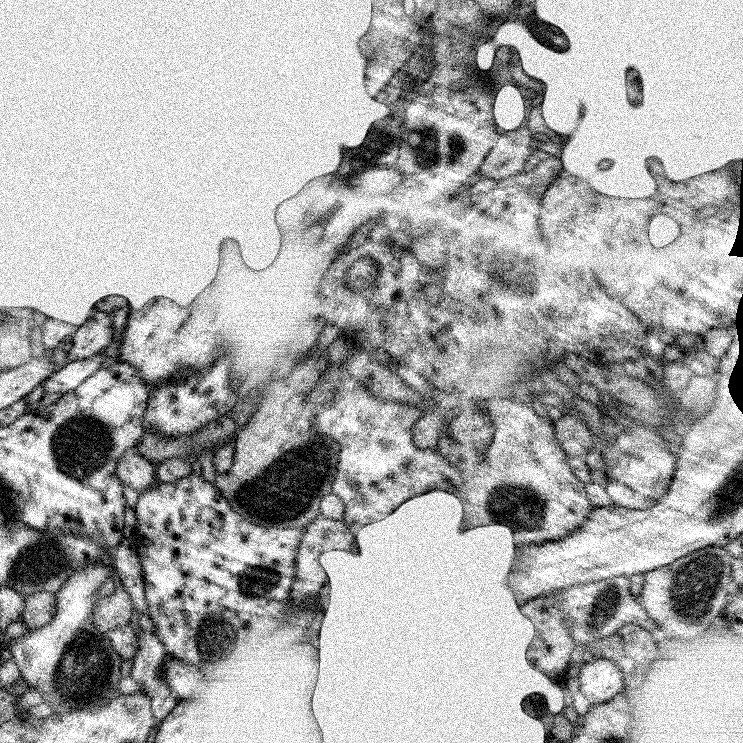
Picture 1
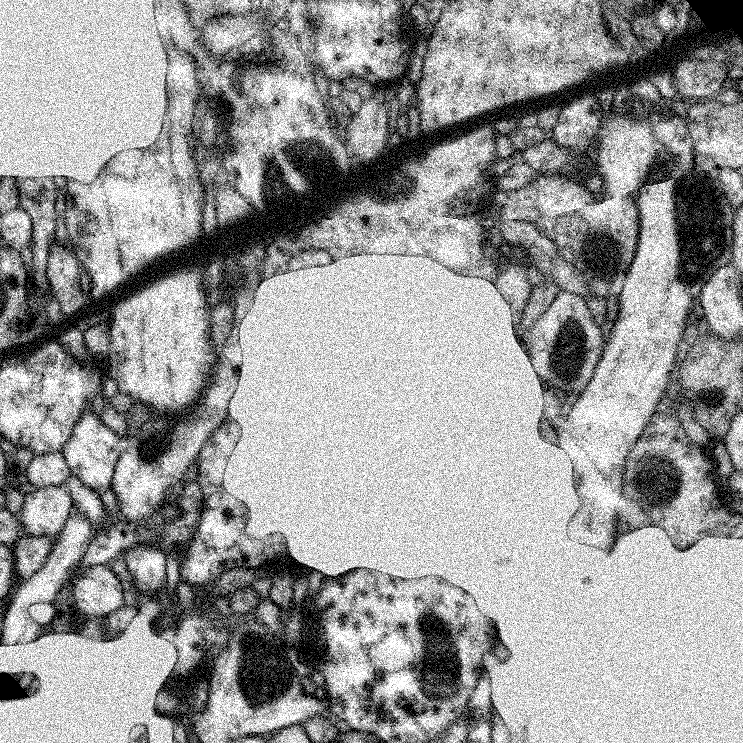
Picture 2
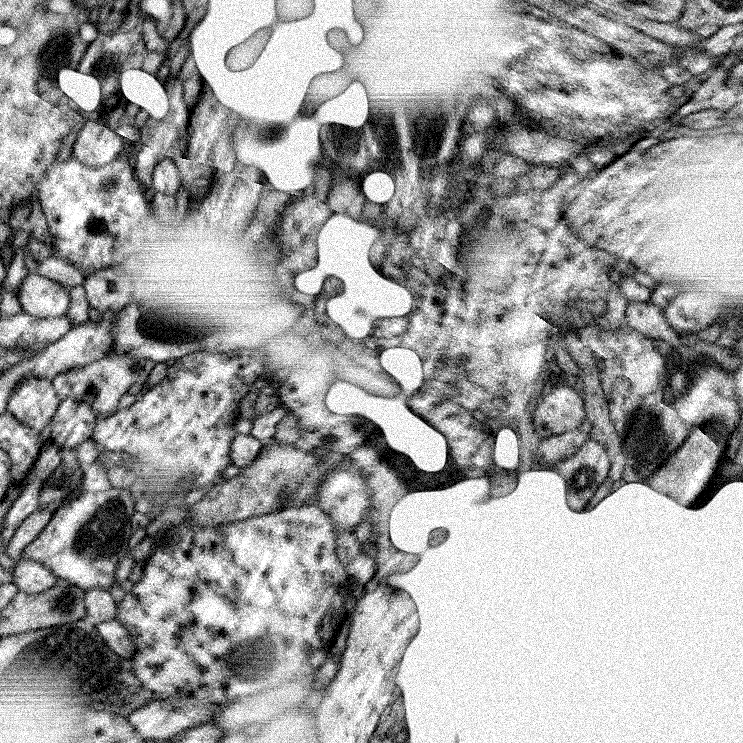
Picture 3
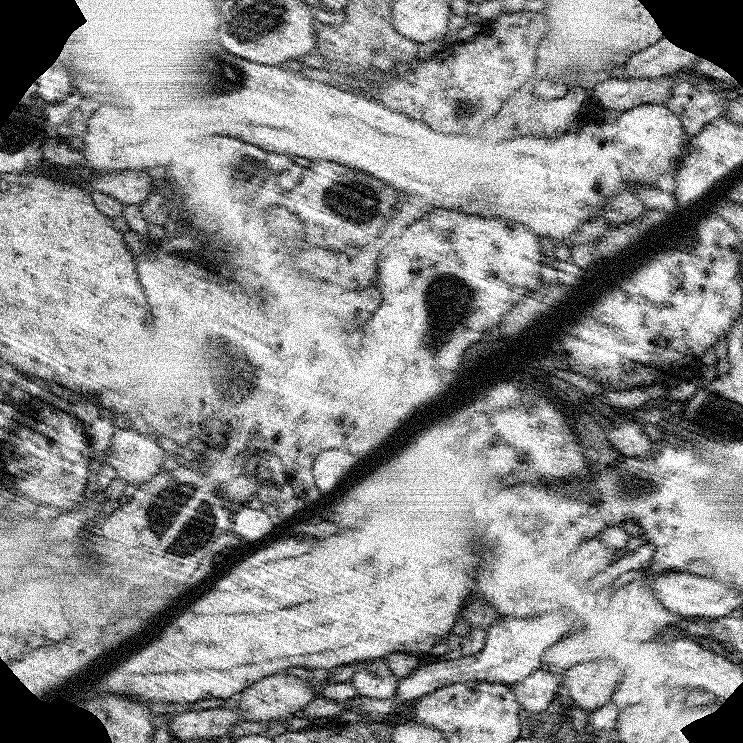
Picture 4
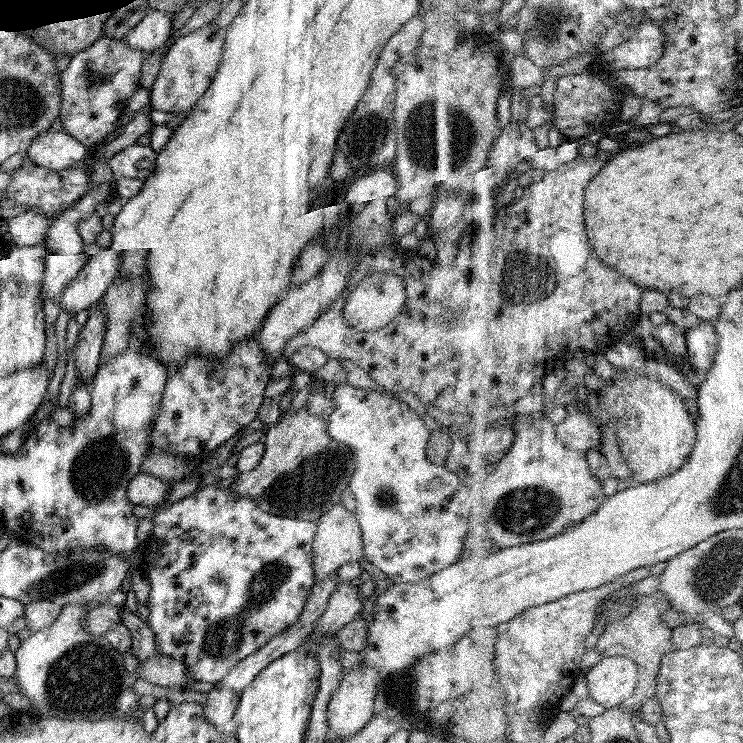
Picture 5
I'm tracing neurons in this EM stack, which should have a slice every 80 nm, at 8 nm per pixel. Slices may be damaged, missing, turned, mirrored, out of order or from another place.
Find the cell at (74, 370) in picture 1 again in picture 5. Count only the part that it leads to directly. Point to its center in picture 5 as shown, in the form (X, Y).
(126, 297)

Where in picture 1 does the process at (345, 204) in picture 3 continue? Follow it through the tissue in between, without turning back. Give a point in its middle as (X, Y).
(379, 180)

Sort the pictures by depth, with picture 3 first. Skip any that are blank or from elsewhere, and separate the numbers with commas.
3, 2, 4, 5, 1

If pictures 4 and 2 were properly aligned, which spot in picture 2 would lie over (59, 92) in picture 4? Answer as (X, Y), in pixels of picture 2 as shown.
(685, 81)

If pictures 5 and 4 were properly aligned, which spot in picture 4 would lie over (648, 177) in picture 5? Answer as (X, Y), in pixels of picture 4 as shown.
(68, 345)

